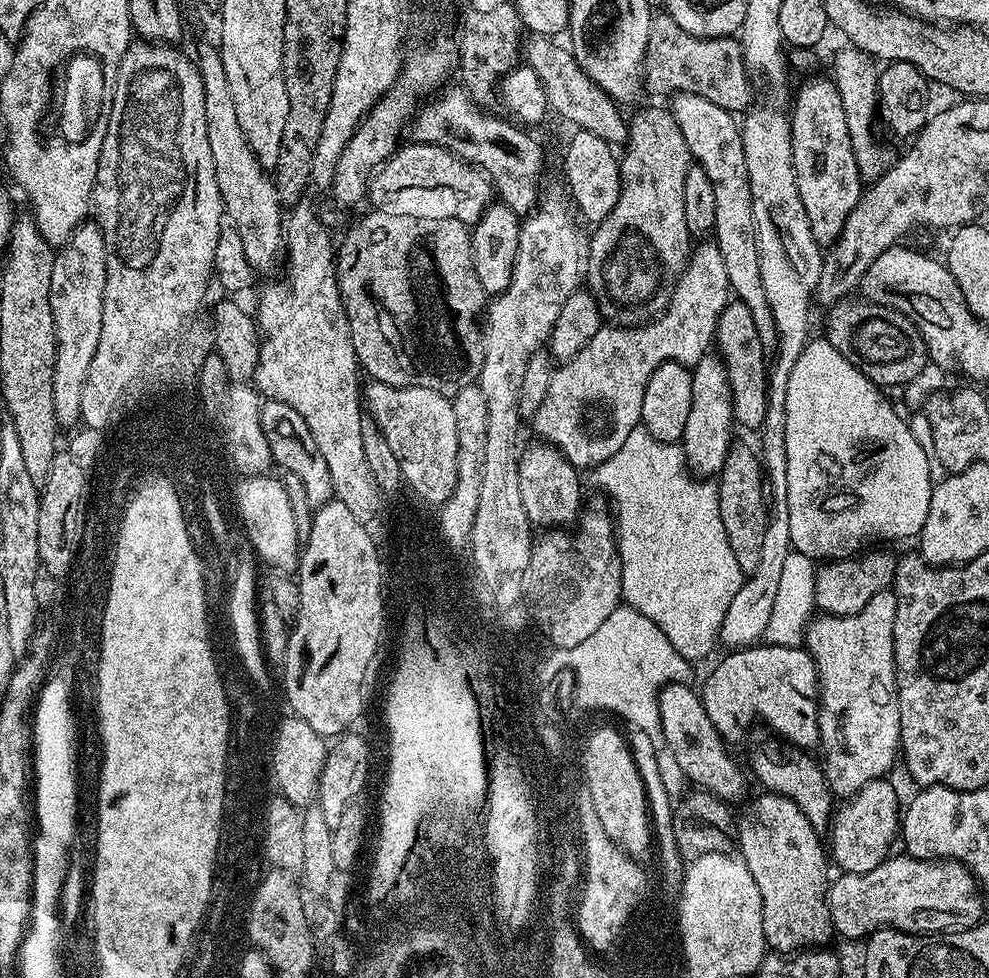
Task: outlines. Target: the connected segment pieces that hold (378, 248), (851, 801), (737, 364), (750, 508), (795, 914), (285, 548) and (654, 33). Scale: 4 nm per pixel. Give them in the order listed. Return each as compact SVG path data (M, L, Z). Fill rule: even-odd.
M379 210L369 211L369 216L364 216L360 220L360 224L356 224L348 233L344 236L344 241L339 241L338 251L336 253L336 277L340 283L340 295L344 297L344 309L348 315L348 321L350 322L350 334L352 335L352 341L354 342L354 350L359 354L358 364L365 373L366 371L372 375L371 379L378 384L393 384L395 388L429 388L435 392L442 392L445 394L455 394L458 390L462 390L467 384L476 384L478 378L476 378L472 372L475 372L477 376L480 375L480 371L476 369L476 364L472 364L472 356L468 356L468 348L464 348L464 336L460 336L460 324L456 324L456 308L452 308L452 300L448 300L448 280L444 280L444 268L440 268L440 260L436 260L436 244L432 244L432 228L448 228L448 222L450 218L412 218L410 216L395 216L394 214L386 214Z
M877 778L866 782L862 790L847 797L841 803L844 805L835 809L830 821L830 860L835 867L836 864L840 867L841 873L866 874L866 870L874 870L874 866L888 859L888 847L895 840L897 843L902 828L902 800L900 804L900 796L890 781L888 778Z
M729 302L716 323L715 347L726 366L726 374L732 391L732 419L744 428L759 430L764 426L768 409L768 378L766 375L766 349L762 346L758 326L754 326L754 314L743 302Z
M733 443L726 454L726 462L718 473L718 487L722 526L726 526L730 550L734 550L734 558L738 558L741 572L750 574L758 570L770 511L770 504L766 499L766 480L762 475L762 461L753 445L751 448L748 444Z
M765 791L764 796L760 796L757 800L752 800L748 804L748 809L738 816L738 854L746 862L746 866L750 870L750 874L754 874L754 882L758 886L758 894L762 894L762 930L764 931L764 943L769 949L775 950L780 954L791 954L801 950L815 950L821 946L827 945L828 939L833 939L834 929L832 927L832 919L830 918L830 910L828 909L828 886L830 883L830 875L828 876L828 868L830 869L830 860L826 855L826 848L820 845L821 833L812 825L810 818L806 818L806 814L802 814L802 810L798 810L798 806L790 798L781 796L779 792Z
M248 474L243 477L240 485L238 483L234 488L234 512L238 517L239 523L243 527L245 535L252 545L253 553L259 559L264 559L272 568L276 570L288 570L284 568L295 569L300 559L302 551L302 542L298 538L298 522L294 522L294 510L290 506L290 498L284 489L283 479L275 480L272 474Z
M667 14L653 15L650 38L646 42L644 54L644 78L647 87L653 88L656 92L698 94L702 98L714 102L714 106L722 106L722 110L733 114L743 113L753 103L752 84L748 81L750 73L744 64L744 55L740 49L739 39L735 35L695 36L682 30L682 26L678 26L678 22L674 22L674 18Z

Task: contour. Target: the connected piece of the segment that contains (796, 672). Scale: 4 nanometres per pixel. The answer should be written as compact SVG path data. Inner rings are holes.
M760 642L727 654L713 666L712 673L704 680L704 688L699 689L706 714L710 714L710 722L714 722L725 741L738 739L740 724L748 724L760 715L777 732L773 733L791 747L801 750L817 747L820 744L820 676L807 647Z

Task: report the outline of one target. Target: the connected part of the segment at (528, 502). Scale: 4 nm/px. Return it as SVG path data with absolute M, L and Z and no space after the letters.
M536 442L536 445L520 456L520 477L518 486L522 490L522 506L526 510L528 523L536 530L560 530L565 526L573 525L582 511L580 504L580 480L578 470L567 462L562 462L562 457L551 445Z

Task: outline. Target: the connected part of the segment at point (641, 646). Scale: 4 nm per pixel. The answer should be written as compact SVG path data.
M627 606L615 608L610 618L606 618L606 622L586 638L586 642L571 648L570 656L570 671L576 679L575 703L584 708L613 712L629 720L627 723L631 727L646 730L654 741L662 737L660 691L667 684L693 683L690 661L670 646L670 638L662 634L653 620Z

